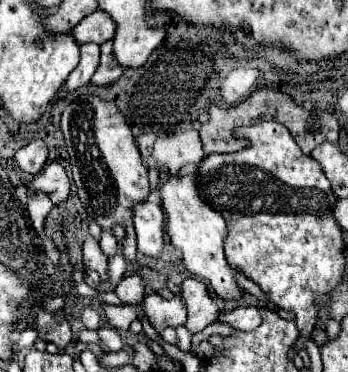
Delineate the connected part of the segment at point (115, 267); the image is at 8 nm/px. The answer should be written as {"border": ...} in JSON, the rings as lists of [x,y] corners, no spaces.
{"border":[[[118,244],[118,252],[116,252],[116,256],[114,258],[110,258],[108,260],[108,266],[110,266],[110,284],[100,284],[100,292],[108,292],[108,290],[112,290],[116,284],[118,284],[118,280],[122,280],[122,276],[124,276],[124,272],[126,272],[126,260],[124,260],[124,256],[122,256],[122,246]]]}

